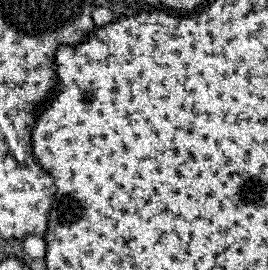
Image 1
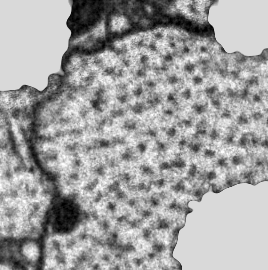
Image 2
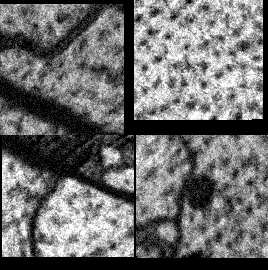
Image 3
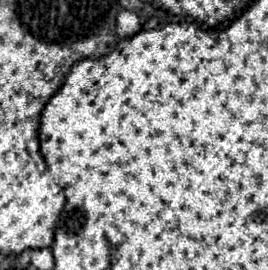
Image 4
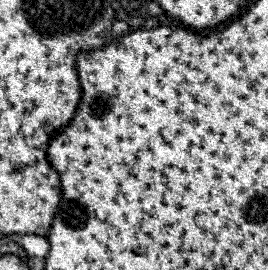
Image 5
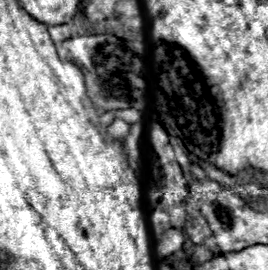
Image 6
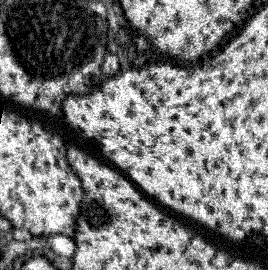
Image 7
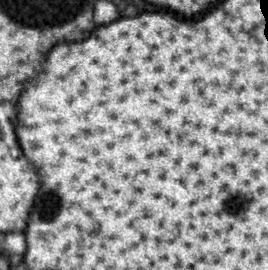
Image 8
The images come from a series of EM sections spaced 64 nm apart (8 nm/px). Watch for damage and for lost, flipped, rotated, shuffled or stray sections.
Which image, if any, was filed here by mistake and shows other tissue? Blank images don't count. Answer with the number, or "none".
6

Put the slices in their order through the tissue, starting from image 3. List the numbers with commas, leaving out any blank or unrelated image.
3, 4, 8, 2, 1, 7, 5

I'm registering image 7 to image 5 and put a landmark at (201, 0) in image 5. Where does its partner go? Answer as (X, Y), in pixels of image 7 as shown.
(194, 27)

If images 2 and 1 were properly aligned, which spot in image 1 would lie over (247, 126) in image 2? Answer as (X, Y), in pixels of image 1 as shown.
(238, 106)

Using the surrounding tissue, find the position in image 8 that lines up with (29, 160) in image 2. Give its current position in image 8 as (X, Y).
(16, 149)

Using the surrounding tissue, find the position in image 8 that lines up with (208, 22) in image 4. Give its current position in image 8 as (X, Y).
(184, 11)

